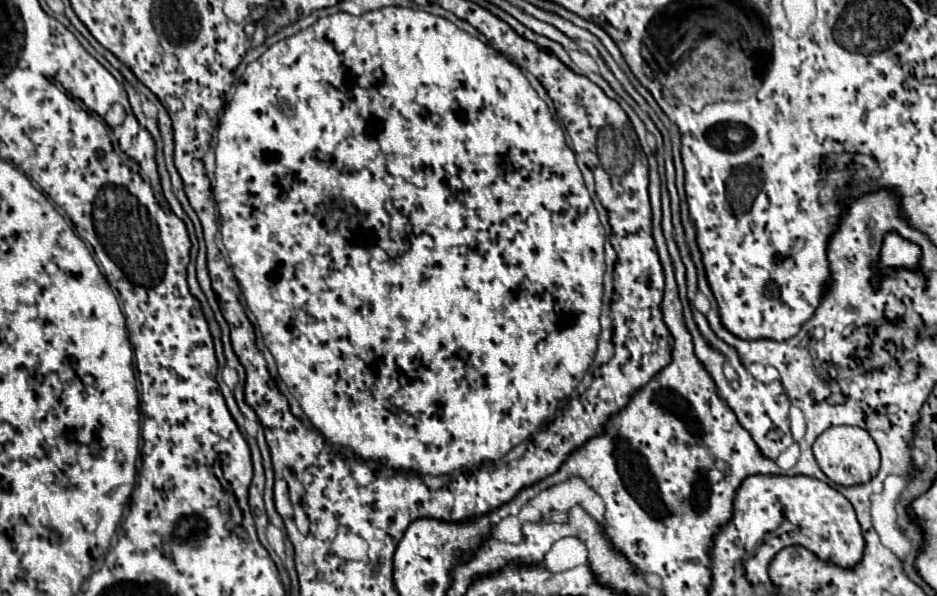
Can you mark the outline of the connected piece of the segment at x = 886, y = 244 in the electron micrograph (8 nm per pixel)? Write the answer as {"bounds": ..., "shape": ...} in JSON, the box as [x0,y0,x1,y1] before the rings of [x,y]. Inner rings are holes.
{"bounds":[875,231,921,277],"shape":[[[887,231],[885,237],[883,237],[881,251],[879,251],[879,261],[877,261],[875,267],[877,267],[877,273],[881,273],[881,277],[883,277],[885,269],[911,269],[911,271],[919,271],[921,269],[921,249],[919,249],[917,243],[907,241],[899,233]]]}

